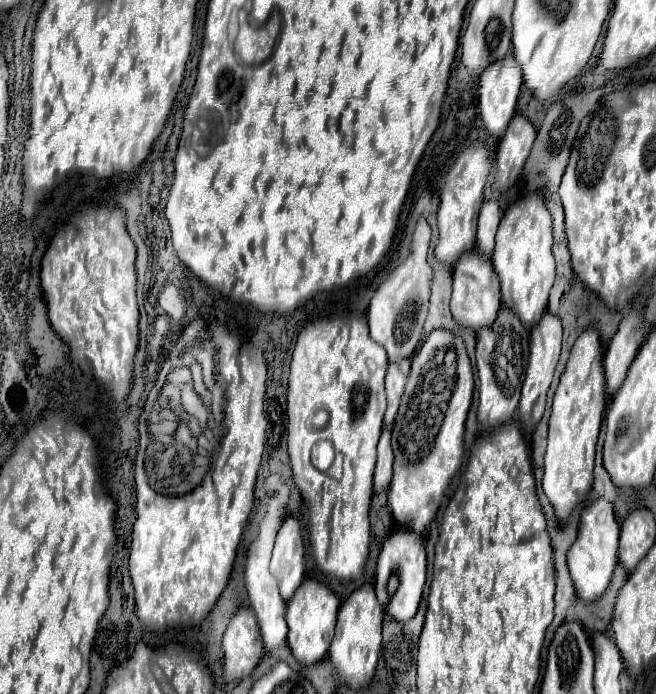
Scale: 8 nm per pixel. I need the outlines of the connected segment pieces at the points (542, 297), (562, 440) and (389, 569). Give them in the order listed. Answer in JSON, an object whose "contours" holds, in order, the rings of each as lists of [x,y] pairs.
{"contours":[[[[540,190],[518,198],[506,208],[498,226],[492,264],[502,286],[502,304],[514,310],[526,328],[532,328],[548,306],[548,292],[554,282],[552,216]]],[[[596,326],[586,328],[574,342],[560,384],[552,398],[552,414],[548,422],[548,446],[544,456],[544,494],[556,510],[560,520],[566,520],[574,506],[584,500],[594,480],[594,454],[596,440],[606,410],[606,380],[604,380],[604,354]]],[[[410,530],[392,532],[380,550],[376,564],[376,594],[386,614],[390,614],[398,622],[408,622],[416,616],[422,588],[426,582],[426,550],[422,536]]]]}

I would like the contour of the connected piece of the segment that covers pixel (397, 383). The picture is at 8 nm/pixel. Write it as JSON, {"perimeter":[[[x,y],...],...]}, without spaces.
{"perimeter":[[[398,360],[398,362],[390,362],[388,364],[388,372],[386,372],[386,396],[388,396],[388,408],[386,408],[386,416],[384,416],[384,424],[390,428],[398,406],[400,406],[400,396],[406,384],[410,372],[410,360]]]}

